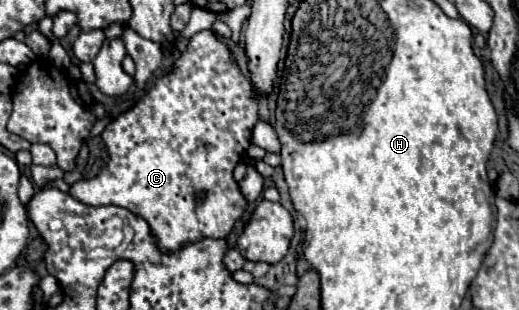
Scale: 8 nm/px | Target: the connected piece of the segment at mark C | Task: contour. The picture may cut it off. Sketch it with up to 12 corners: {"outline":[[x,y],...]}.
{"outline":[[196,33],[70,185],[162,251],[228,237],[258,99]]}

